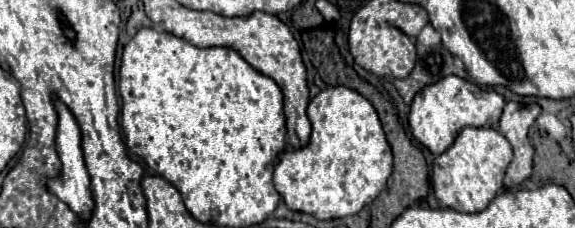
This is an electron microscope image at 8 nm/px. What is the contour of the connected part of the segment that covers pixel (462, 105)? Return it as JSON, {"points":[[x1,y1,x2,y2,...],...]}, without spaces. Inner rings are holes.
{"points":[[449,75,423,87,410,106,409,129,415,139,425,145,433,155,443,153,463,127,493,127,503,113,503,97,491,89,481,89,477,83]]}

